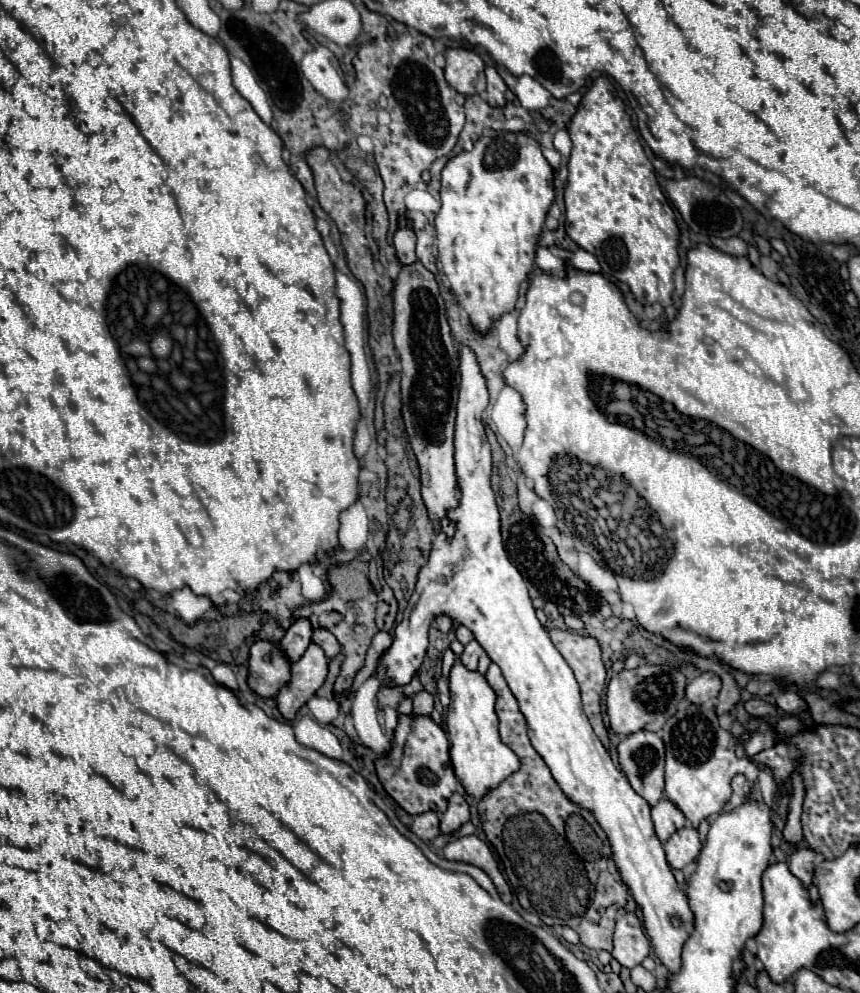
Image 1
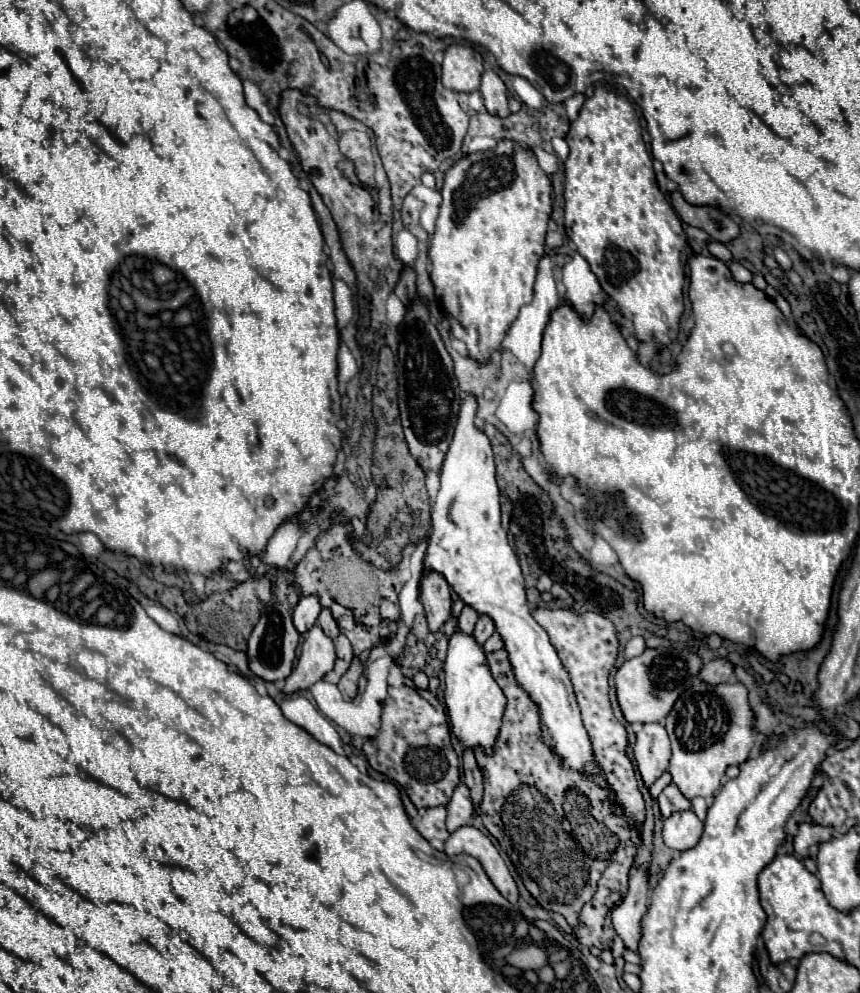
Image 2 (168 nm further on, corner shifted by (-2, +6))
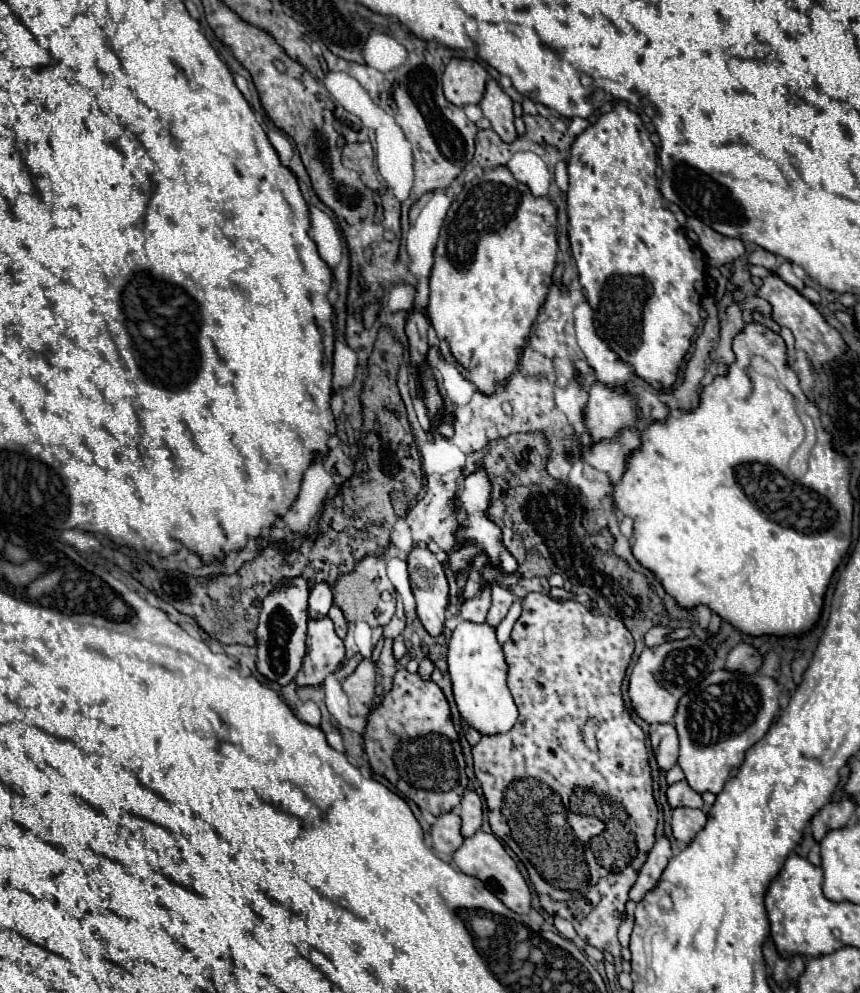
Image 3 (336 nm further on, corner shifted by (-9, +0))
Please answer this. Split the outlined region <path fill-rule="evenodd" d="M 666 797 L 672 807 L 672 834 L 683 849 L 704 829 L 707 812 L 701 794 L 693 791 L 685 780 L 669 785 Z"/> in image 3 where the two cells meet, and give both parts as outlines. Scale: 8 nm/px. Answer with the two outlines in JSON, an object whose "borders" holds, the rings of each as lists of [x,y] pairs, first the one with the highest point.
{"borders":[[[[685,780],[669,785],[666,797],[672,810],[677,807],[705,809],[701,794],[693,791]]],[[[677,807],[677,809],[672,810],[671,820],[669,824],[673,837],[683,849],[692,842],[697,833],[704,829],[708,822],[708,816],[706,809]]]]}

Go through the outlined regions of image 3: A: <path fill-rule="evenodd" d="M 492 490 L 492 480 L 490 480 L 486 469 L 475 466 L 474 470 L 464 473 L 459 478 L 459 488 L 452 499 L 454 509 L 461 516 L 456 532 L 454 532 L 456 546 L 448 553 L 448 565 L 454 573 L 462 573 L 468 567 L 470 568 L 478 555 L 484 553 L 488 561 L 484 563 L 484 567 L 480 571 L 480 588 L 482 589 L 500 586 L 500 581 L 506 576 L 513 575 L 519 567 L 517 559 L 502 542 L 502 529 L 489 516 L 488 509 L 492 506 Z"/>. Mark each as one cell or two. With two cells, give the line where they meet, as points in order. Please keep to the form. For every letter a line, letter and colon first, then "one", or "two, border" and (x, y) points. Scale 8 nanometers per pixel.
A: one

